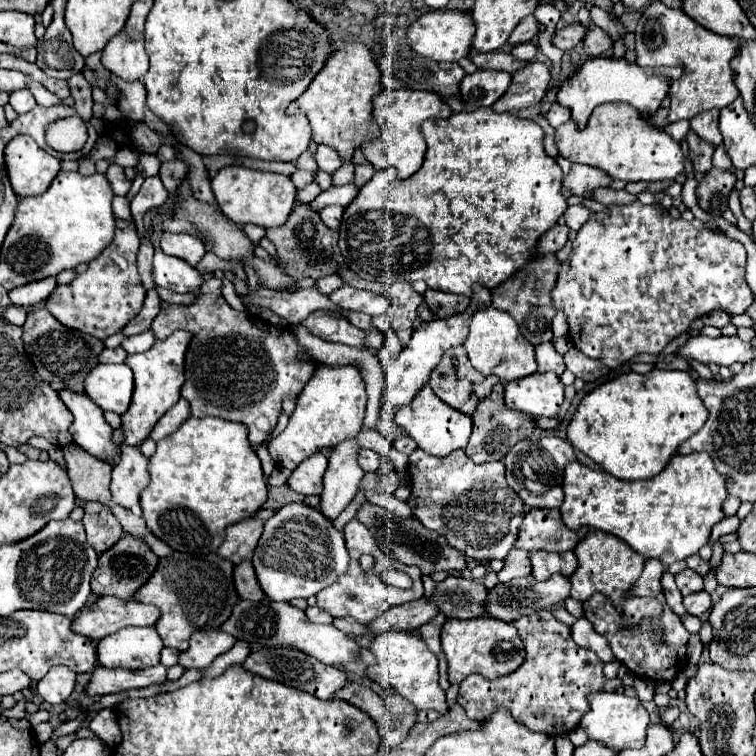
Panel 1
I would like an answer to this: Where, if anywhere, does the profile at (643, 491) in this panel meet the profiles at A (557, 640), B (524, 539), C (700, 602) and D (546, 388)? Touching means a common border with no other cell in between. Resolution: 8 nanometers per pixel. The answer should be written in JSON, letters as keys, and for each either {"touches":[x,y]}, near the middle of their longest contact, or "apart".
{"A":"apart","B":{"touches":[567,526]},"C":"apart","D":"apart"}

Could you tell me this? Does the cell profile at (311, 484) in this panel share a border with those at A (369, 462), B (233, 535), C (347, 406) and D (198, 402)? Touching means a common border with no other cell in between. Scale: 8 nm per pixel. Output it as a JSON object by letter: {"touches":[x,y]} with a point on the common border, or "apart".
{"A":"apart","B":"apart","C":{"touches":[306,458]},"D":"apart"}

